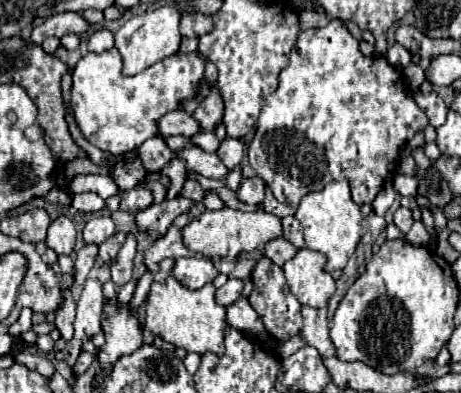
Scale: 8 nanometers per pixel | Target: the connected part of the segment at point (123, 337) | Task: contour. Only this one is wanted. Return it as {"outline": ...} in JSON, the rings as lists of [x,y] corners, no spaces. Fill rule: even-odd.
{"outline":[[[116,300],[104,304],[102,328],[106,334],[106,344],[98,352],[98,358],[104,366],[104,376],[106,376],[112,364],[120,356],[132,354],[142,346],[142,330],[138,324],[138,316],[130,314],[128,306],[118,310]]]}

